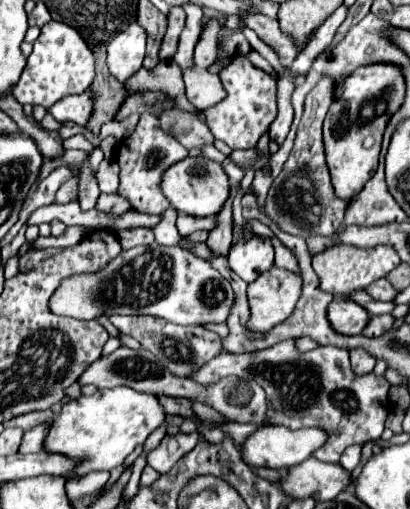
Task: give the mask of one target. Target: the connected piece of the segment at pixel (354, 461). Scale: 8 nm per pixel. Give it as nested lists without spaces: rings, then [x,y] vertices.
[[[354,445],[354,447],[348,447],[344,453],[342,453],[342,459],[340,459],[340,465],[346,469],[346,471],[352,471],[358,463],[360,463],[360,445]]]

